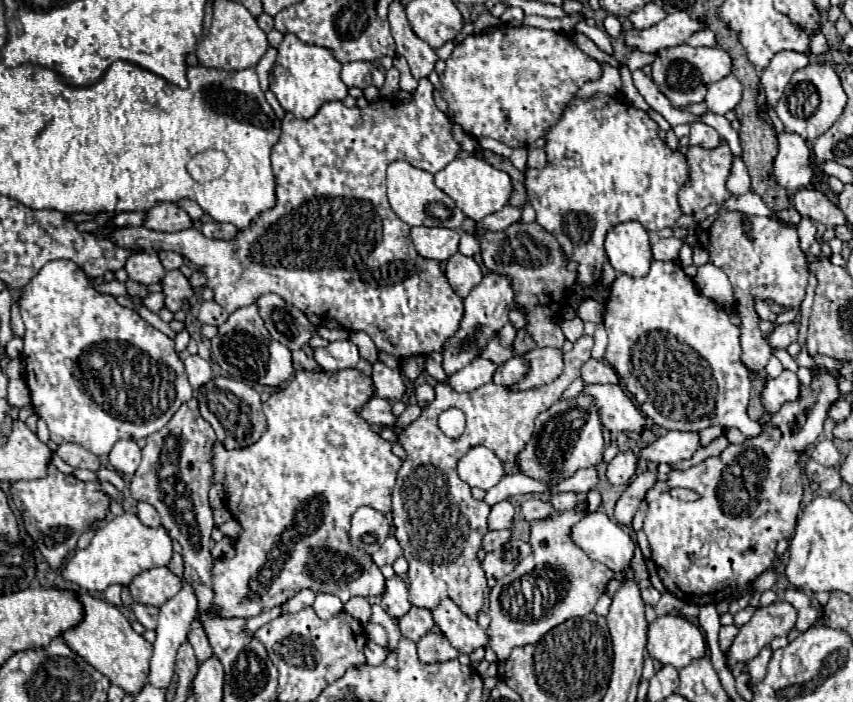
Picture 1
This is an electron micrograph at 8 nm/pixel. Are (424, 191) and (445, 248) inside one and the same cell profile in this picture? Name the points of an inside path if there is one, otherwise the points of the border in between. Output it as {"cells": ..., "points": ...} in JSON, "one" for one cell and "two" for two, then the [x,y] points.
{"cells":"two","points":[[411,228],[424,226],[431,228],[441,227],[459,230]]}

